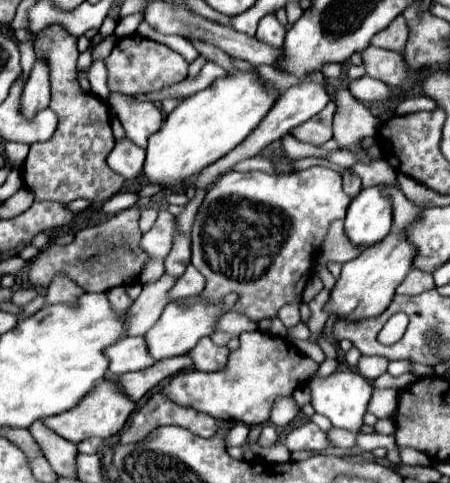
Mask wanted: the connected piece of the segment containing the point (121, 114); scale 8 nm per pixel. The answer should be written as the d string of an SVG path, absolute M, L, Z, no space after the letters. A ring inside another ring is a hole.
M110 92L108 104L122 122L126 136L142 148L146 148L148 136L162 126L162 110L152 102L138 102L132 96Z

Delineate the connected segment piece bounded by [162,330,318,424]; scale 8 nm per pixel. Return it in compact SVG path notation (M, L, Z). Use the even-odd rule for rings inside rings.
M256 330L240 334L240 346L230 352L228 364L222 370L180 372L162 388L162 394L182 408L194 408L196 412L216 416L218 420L262 424L270 416L274 398L292 394L316 370L318 364L312 358L298 354L296 346L290 346L280 336Z

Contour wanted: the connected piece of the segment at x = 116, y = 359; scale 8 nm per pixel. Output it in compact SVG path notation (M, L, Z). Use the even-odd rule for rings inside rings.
M120 338L118 342L110 344L104 348L104 356L110 360L108 372L110 374L124 374L124 372L134 372L142 370L154 364L154 360L148 356L144 338Z

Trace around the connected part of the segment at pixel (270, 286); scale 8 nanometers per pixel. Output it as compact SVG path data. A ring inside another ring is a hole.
M312 166L290 174L266 174L258 170L244 174L226 172L208 188L204 206L192 226L192 264L206 278L206 288L200 292L200 298L206 304L218 304L226 294L238 294L230 312L238 312L256 322L274 318L286 302L300 302L312 266L316 236L322 238L332 220L344 218L348 204L350 198L342 190L342 176L328 168ZM250 200L264 204L262 218L258 218L256 208L250 208Z

